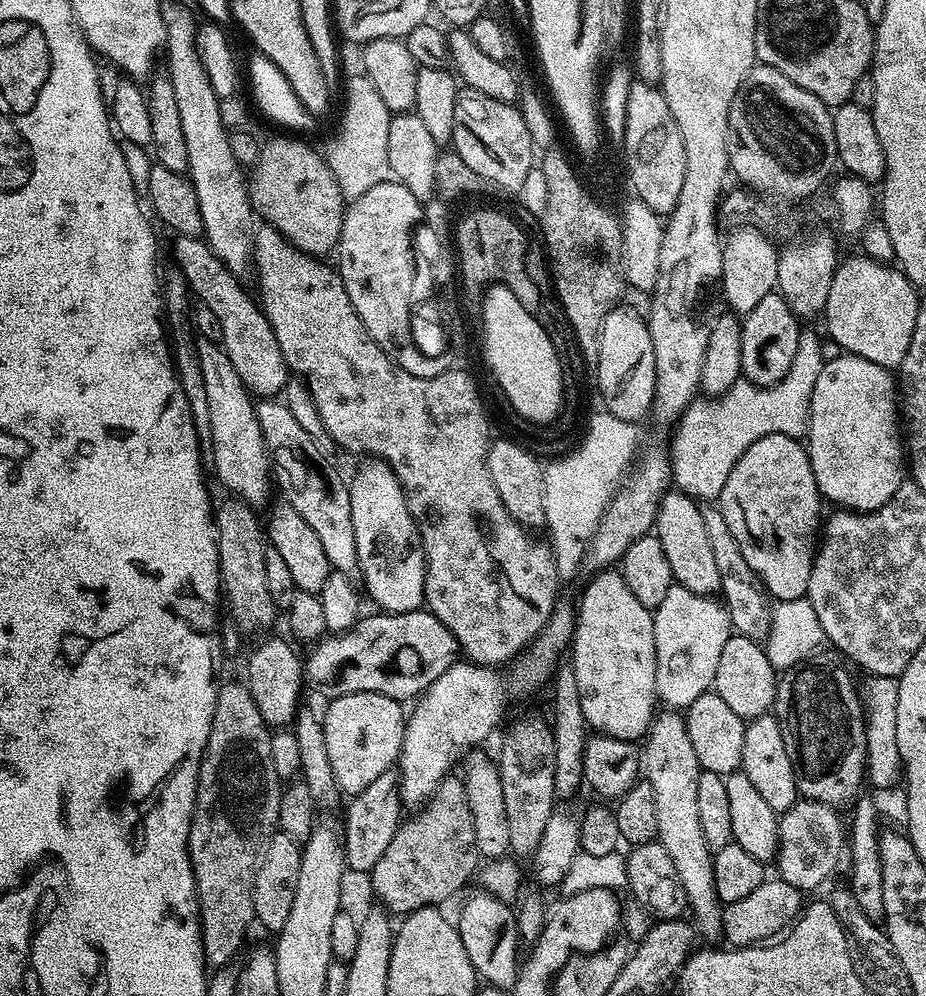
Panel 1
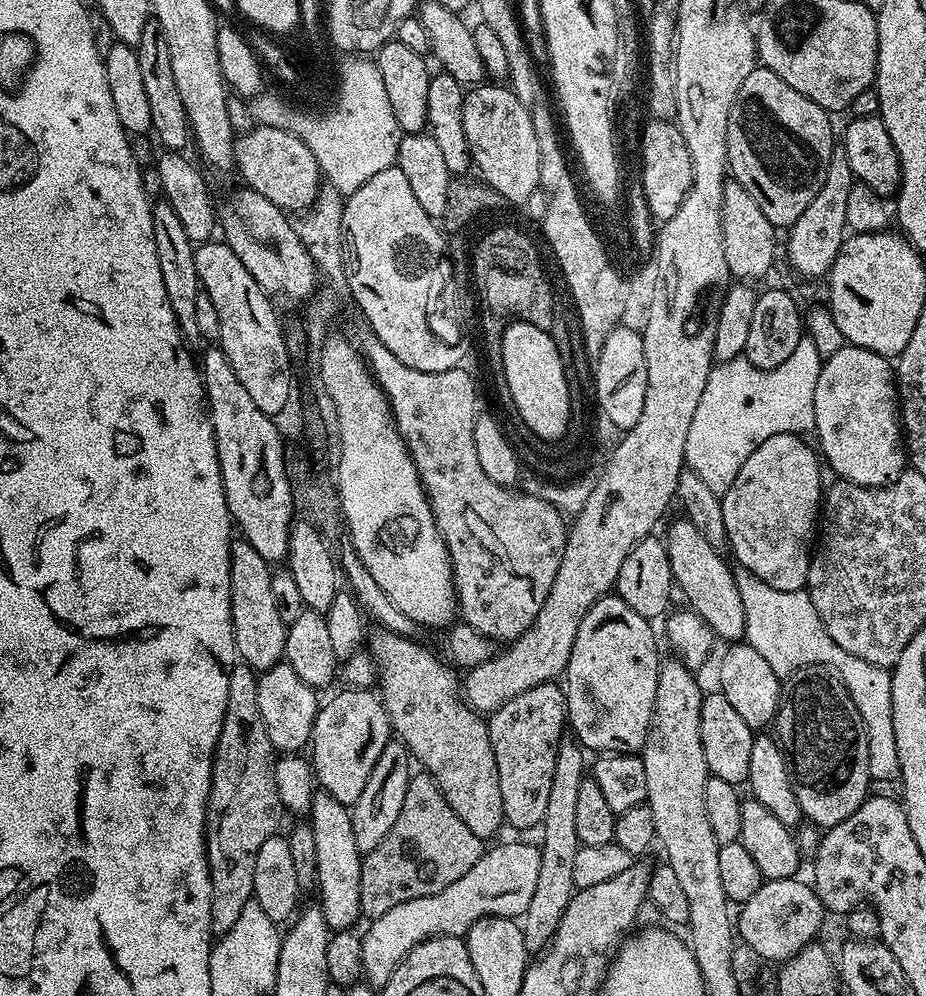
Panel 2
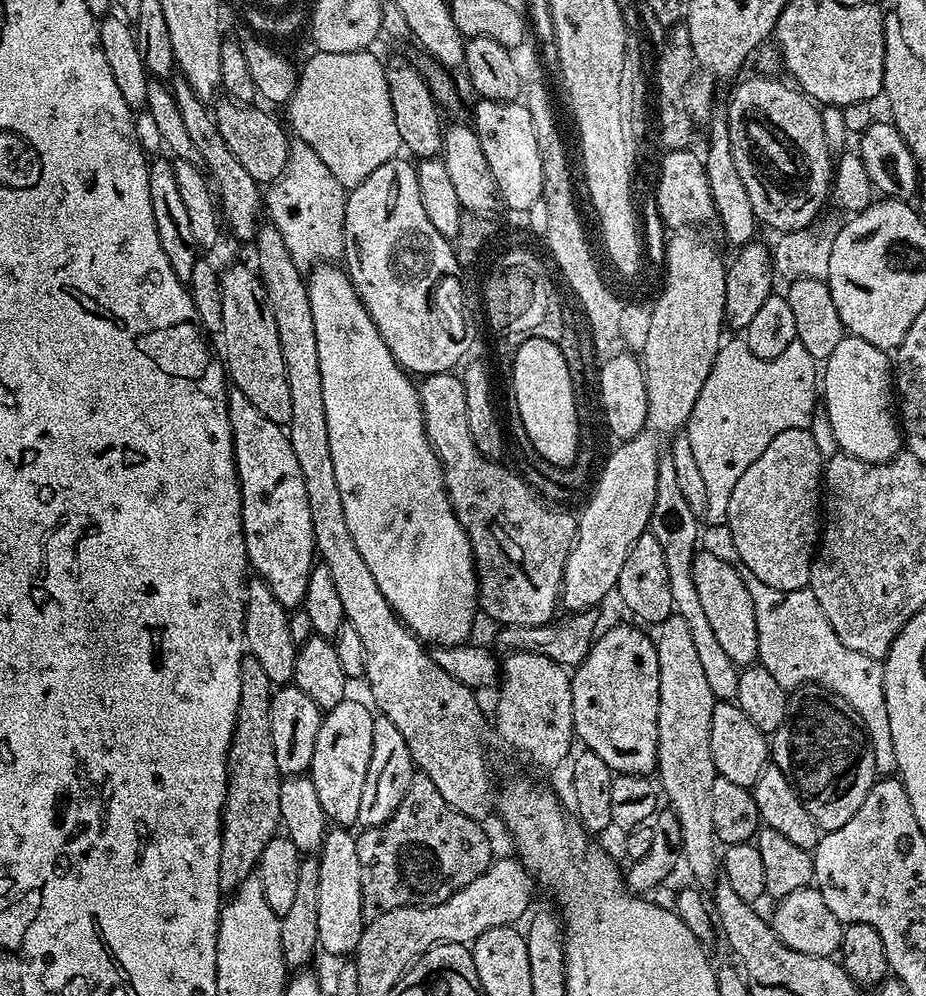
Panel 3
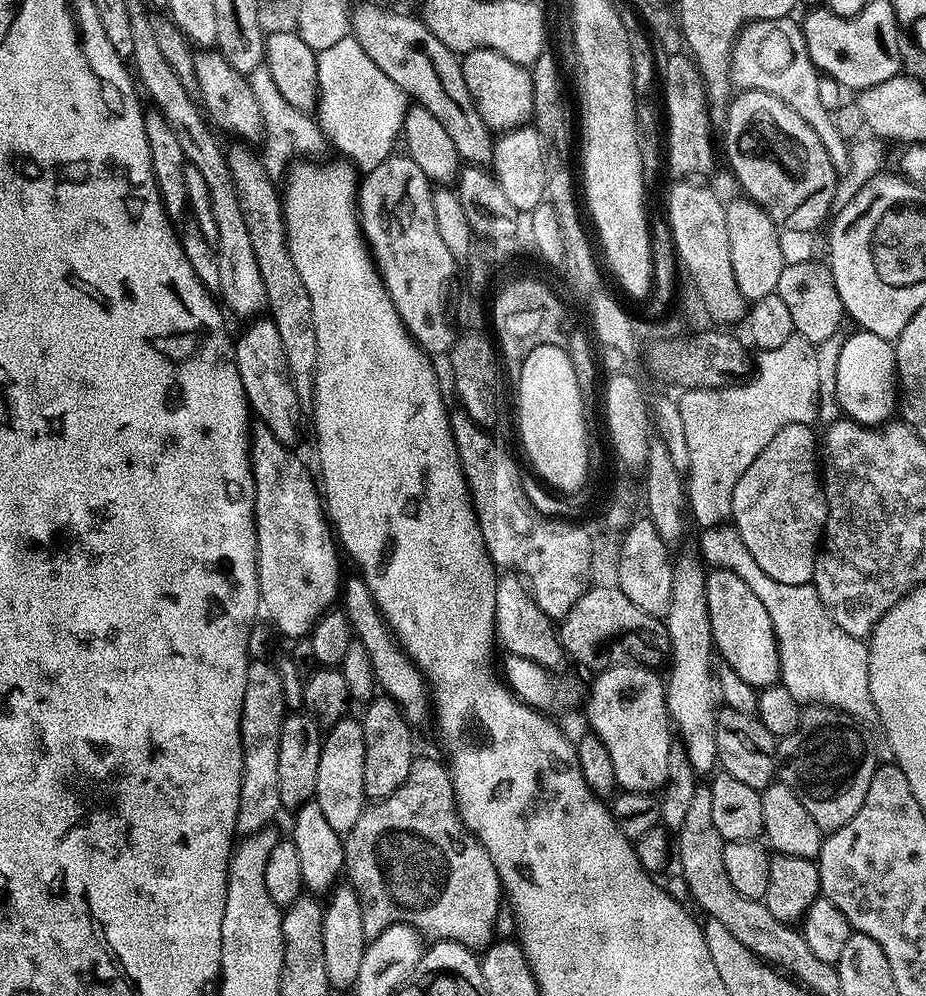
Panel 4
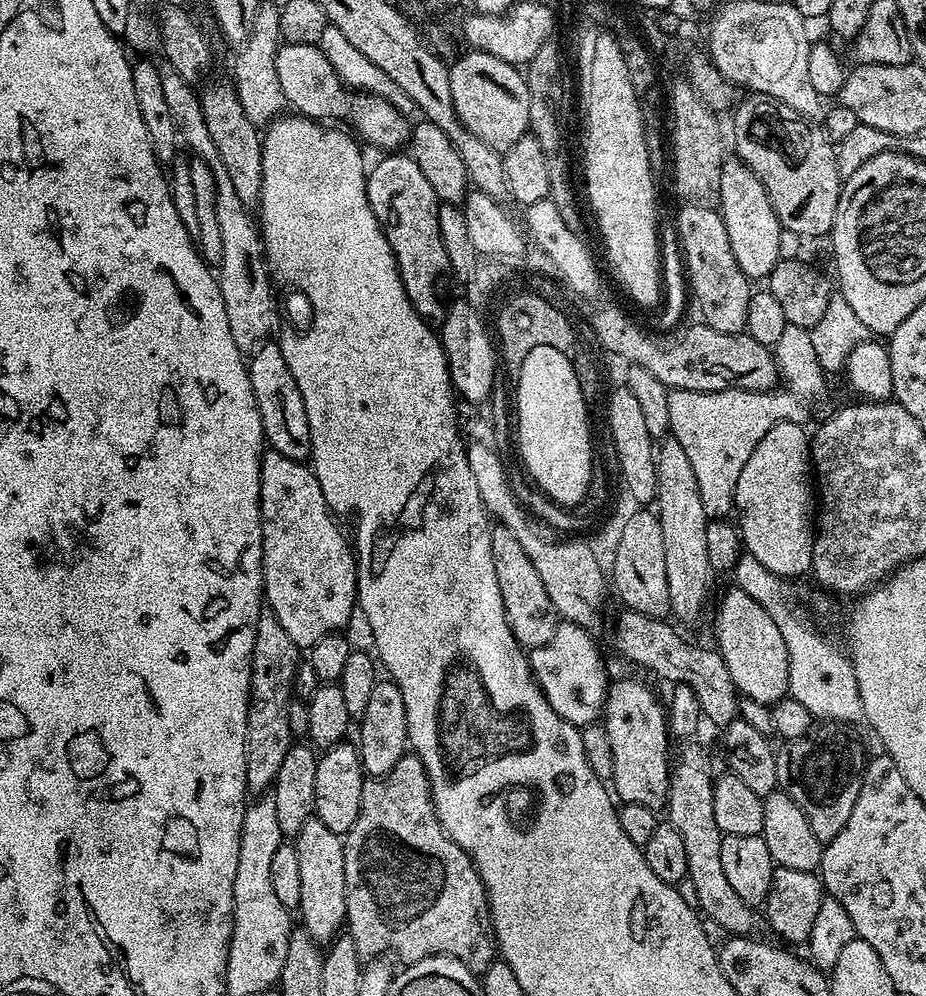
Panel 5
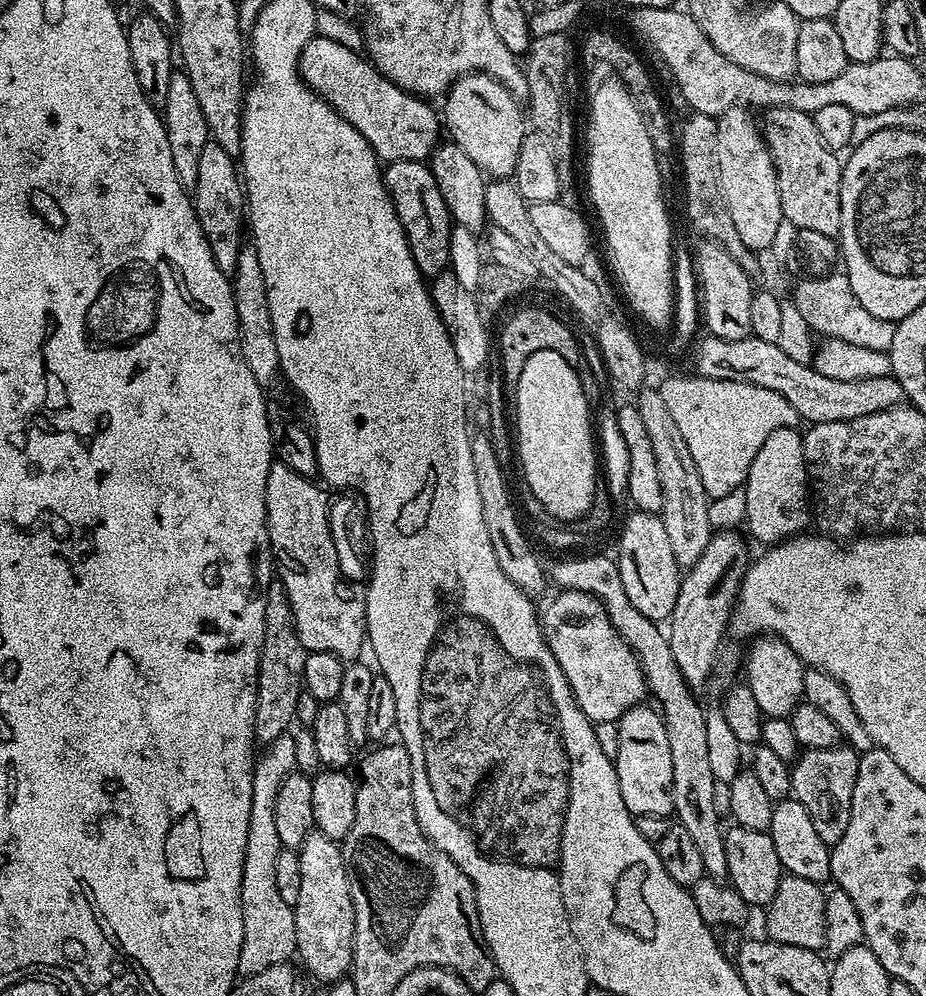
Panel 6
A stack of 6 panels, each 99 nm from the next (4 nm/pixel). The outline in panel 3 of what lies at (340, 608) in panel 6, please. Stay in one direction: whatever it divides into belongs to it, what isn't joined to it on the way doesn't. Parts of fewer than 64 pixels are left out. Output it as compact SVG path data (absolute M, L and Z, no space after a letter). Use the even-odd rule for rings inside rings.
M234 386L228 390L228 413L234 442L236 477L240 480L242 530L251 571L264 580L284 608L299 609L303 605L306 586L318 557L314 542L314 522L310 522L310 501L306 498L306 482L298 466L298 457L294 454L294 446L290 446L287 431L281 425L270 422L270 418L260 413L254 407L254 402L250 402L250 398L246 398L246 394Z

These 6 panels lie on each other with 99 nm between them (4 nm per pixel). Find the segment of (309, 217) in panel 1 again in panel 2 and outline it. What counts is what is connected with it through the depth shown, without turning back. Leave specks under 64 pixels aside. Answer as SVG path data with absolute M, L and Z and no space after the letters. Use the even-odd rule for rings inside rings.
M256 124L249 132L235 137L232 155L235 171L240 171L244 179L241 181L286 213L300 214L310 208L322 187L320 167L314 154L310 154L310 146L286 130Z

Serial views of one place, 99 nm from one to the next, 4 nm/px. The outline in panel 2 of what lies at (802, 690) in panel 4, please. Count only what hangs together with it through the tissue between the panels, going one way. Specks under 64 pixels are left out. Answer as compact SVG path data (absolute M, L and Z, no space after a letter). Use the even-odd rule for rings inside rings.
M742 567L735 569L738 594L742 594L742 606L746 610L746 630L744 640L766 658L766 663L774 674L786 678L794 670L805 668L808 664L820 664L830 668L846 686L848 696L858 706L858 714L862 714L862 726L868 739L868 779L878 782L890 782L900 779L900 763L898 762L898 738L894 738L894 694L892 693L891 671L882 666L874 666L874 662L866 662L866 658L854 658L826 630L814 602L804 590L774 590L774 586L766 586L762 578L758 578L750 570Z

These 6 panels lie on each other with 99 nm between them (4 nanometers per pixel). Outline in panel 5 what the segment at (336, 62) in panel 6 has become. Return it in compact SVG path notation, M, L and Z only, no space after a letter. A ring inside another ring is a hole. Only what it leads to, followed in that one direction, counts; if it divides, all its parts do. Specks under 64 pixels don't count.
M281 43L276 49L274 70L278 70L282 93L292 99L289 101L295 107L323 116L351 132L371 155L373 152L381 156L379 159L384 162L400 162L413 155L418 127L408 117L407 110L391 93L344 83L319 46Z

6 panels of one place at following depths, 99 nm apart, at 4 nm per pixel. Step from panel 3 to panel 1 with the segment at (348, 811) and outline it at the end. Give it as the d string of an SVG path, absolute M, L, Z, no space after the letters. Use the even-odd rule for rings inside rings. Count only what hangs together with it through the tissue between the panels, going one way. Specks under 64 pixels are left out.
M346 694L345 696L339 696L336 700L328 700L324 716L322 712L322 723L324 725L324 737L326 738L326 755L330 758L330 770L334 770L334 778L336 784L340 787L341 793L345 797L351 798L362 790L366 790L366 786L370 786L370 782L374 782L382 774L393 771L394 765L400 759L400 751L402 750L402 742L404 741L404 725L406 723L406 712L403 708L401 701L394 698L386 698L386 694Z

